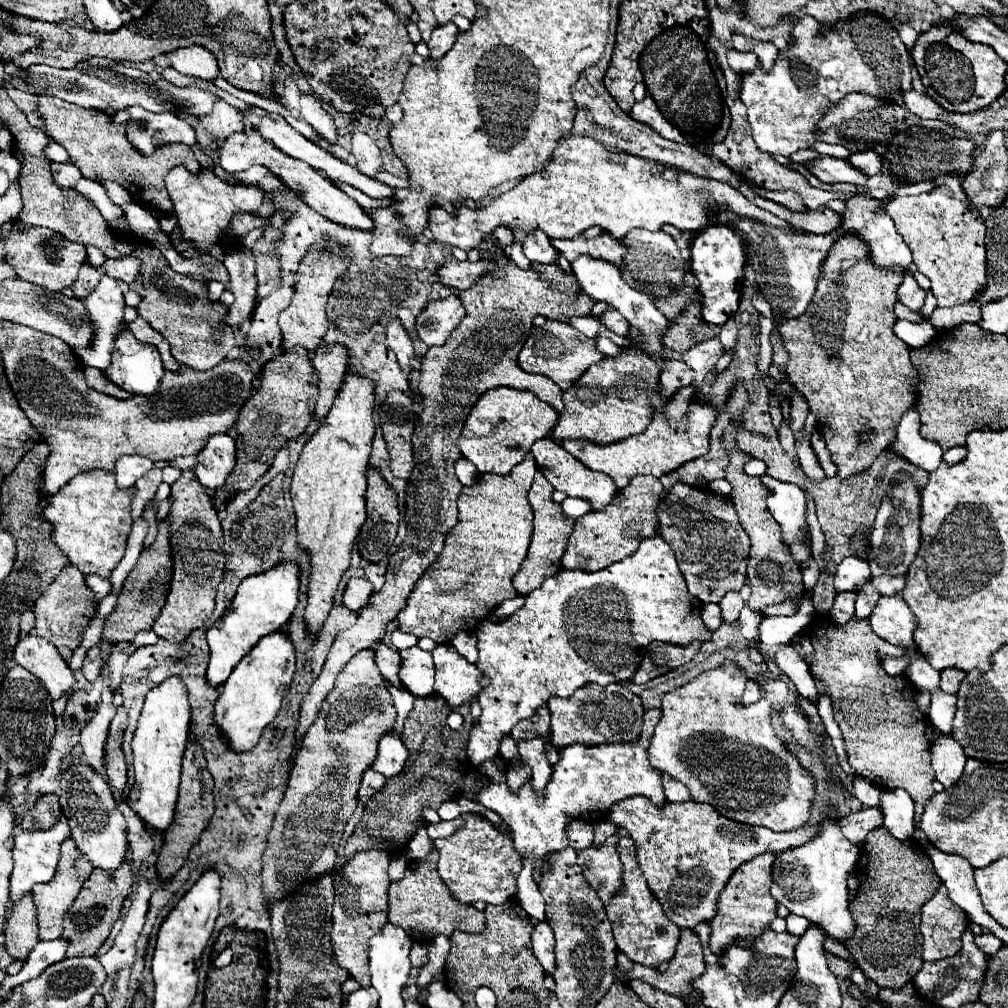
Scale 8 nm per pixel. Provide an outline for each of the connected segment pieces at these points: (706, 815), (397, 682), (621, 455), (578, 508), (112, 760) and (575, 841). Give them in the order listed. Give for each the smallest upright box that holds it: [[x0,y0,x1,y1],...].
[[609,797,817,929],[375,643,405,689],[561,387,715,489],[561,497,591,519],[105,707,127,793],[567,821,593,851]]

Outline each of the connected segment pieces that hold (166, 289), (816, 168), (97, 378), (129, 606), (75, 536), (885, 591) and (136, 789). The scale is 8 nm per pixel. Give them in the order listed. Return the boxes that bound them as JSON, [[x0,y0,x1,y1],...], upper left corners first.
[[131,241,235,371],[811,157,867,187],[85,367,131,399],[101,521,171,643],[43,469,135,577],[871,575,905,595],[127,677,191,831]]

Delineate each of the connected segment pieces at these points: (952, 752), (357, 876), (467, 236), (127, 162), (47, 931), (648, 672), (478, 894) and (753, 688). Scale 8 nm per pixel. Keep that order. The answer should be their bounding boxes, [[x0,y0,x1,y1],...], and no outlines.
[[931,735,967,789],[331,851,391,987],[429,137,795,251],[37,95,201,215],[31,837,95,941],[633,641,701,683],[435,815,523,905],[743,679,761,705]]

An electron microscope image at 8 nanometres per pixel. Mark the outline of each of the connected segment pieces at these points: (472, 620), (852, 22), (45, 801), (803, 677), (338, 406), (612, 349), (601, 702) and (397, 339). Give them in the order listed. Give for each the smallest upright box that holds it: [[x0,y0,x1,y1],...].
[[397,453,535,643],[741,11,911,157],[23,795,61,831],[775,647,819,699],[291,367,375,635],[597,339,623,357],[547,683,641,749],[387,321,415,379]]

